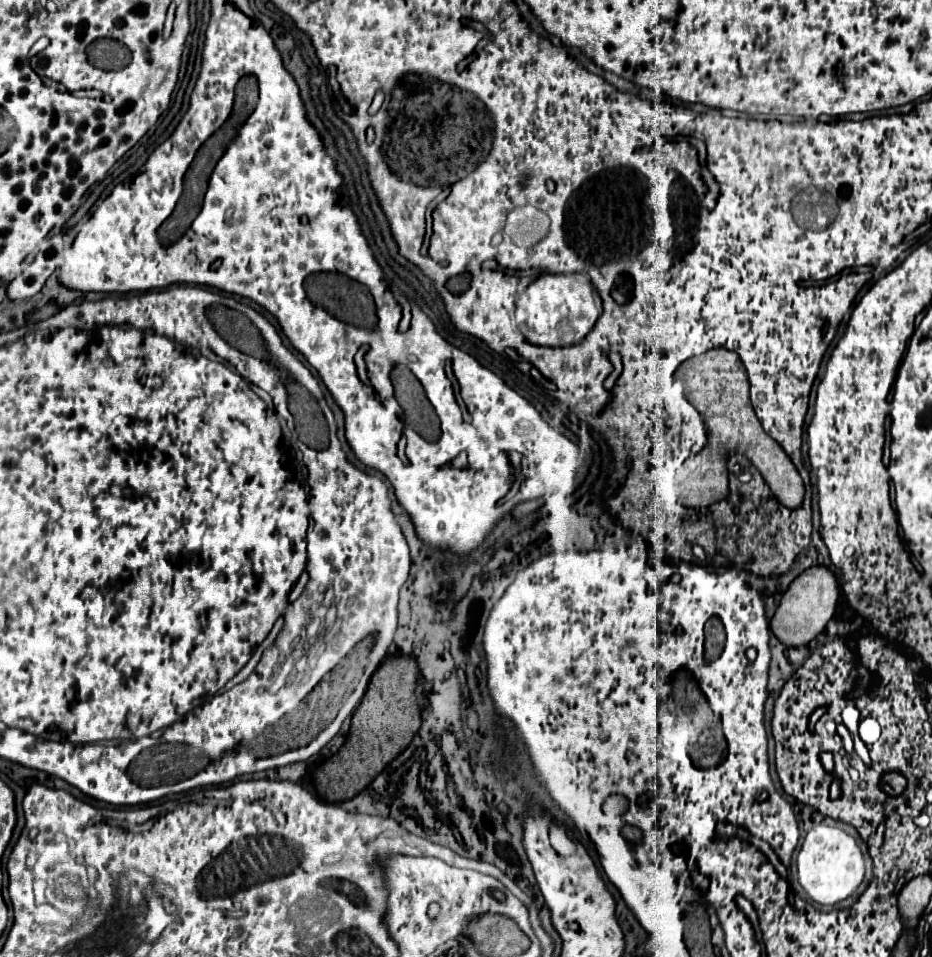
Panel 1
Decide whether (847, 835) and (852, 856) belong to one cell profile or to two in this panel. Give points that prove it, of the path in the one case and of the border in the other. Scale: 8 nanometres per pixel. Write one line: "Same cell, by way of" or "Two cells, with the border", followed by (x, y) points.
Same cell, by way of (846, 849)

